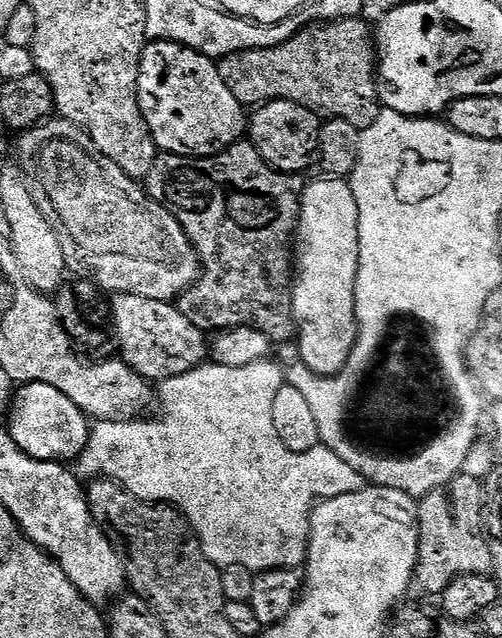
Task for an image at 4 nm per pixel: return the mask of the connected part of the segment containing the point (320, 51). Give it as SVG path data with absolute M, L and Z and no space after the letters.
M354 18L311 24L279 46L227 54L216 65L219 78L227 82L227 90L235 94L242 106L286 100L311 110L318 118L341 120L354 129L364 130L379 112L377 62L370 25Z

